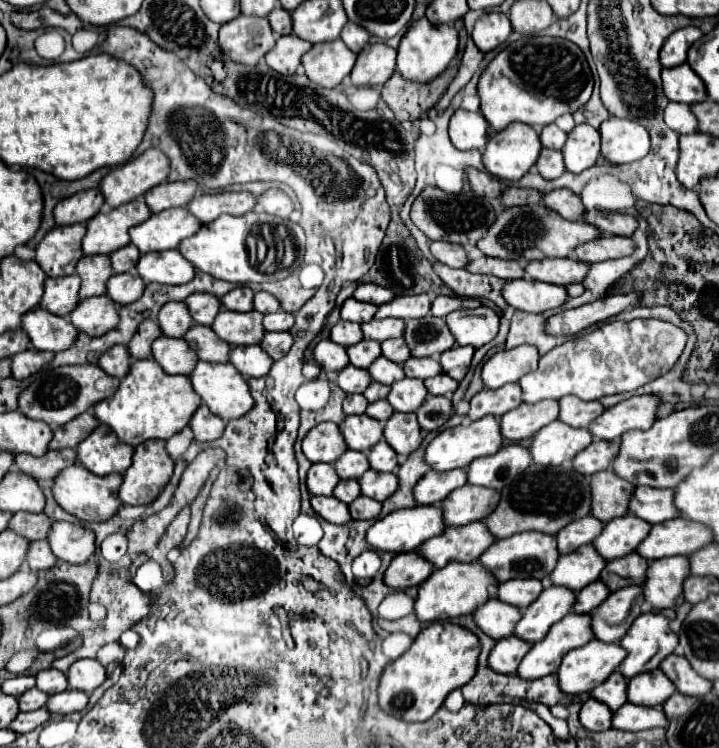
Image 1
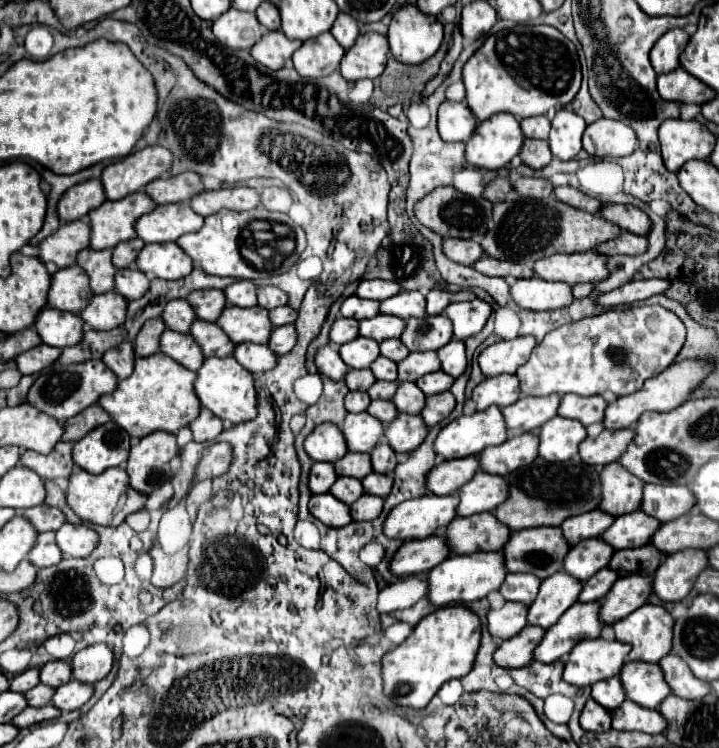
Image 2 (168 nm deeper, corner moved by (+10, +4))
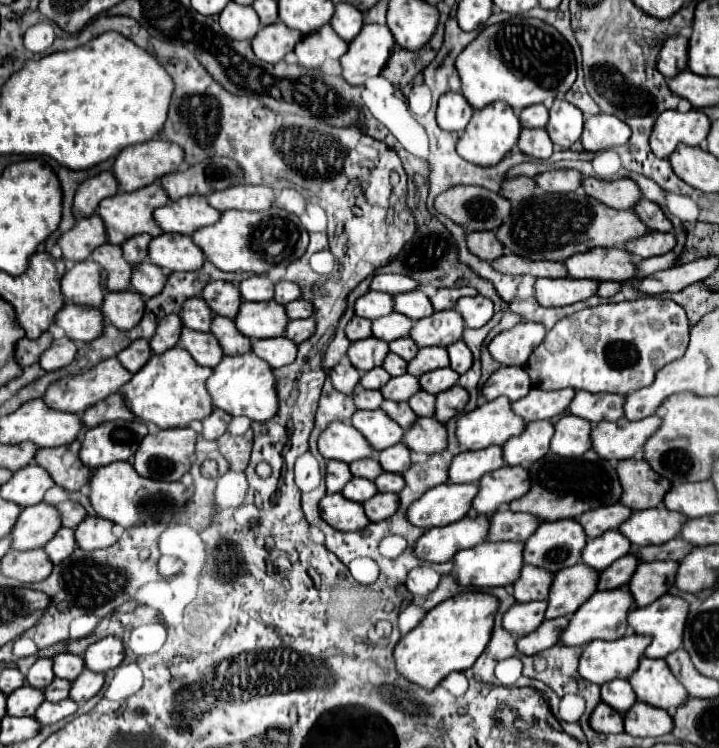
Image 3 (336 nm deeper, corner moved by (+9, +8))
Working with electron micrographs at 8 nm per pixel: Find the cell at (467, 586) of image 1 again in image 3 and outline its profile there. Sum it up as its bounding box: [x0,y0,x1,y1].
[453,543,523,589]

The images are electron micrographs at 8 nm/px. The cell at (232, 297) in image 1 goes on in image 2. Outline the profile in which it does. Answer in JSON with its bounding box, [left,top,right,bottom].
[224,281,258,307]

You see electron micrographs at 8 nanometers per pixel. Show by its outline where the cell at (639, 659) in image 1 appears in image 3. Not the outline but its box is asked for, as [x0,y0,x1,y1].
[627,595,689,659]

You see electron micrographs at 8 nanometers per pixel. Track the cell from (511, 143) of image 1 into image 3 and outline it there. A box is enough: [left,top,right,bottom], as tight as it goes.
[457,101,521,167]

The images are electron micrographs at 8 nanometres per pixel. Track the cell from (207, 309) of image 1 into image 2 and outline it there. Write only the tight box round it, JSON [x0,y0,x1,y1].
[186,289,226,321]

